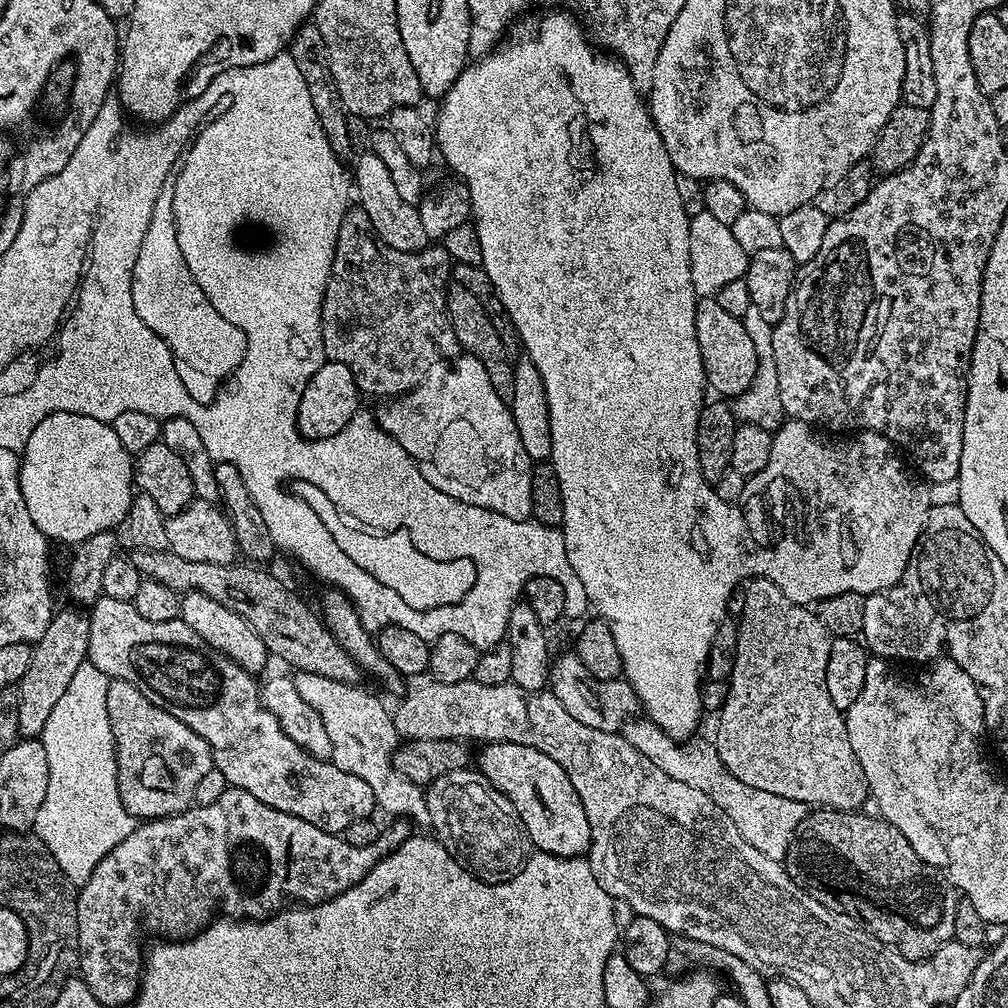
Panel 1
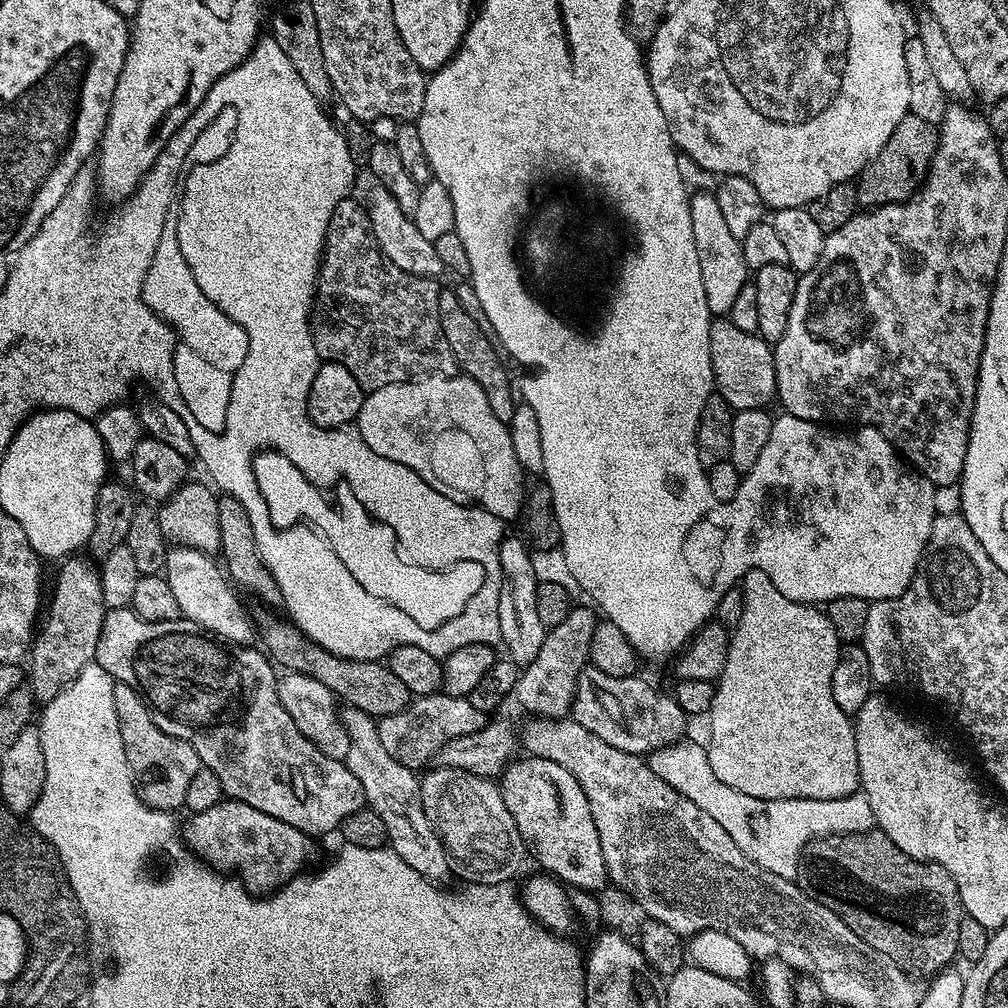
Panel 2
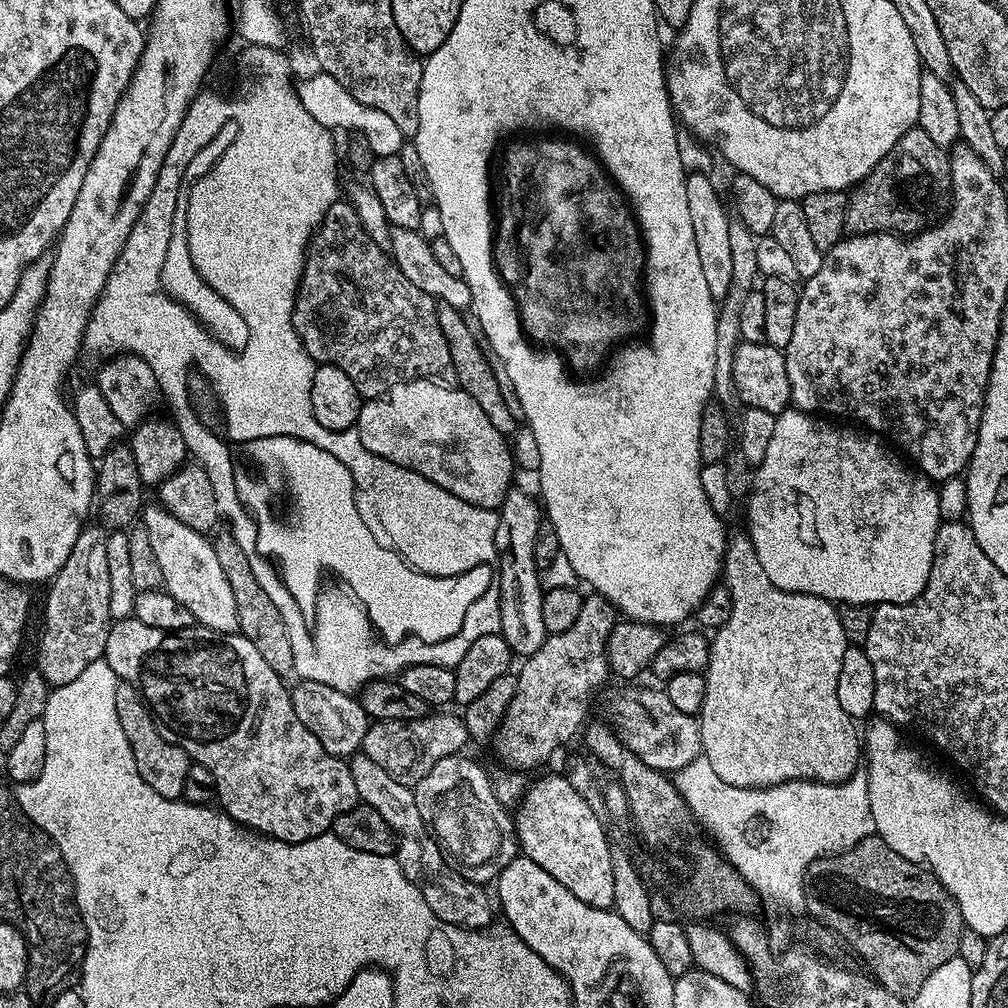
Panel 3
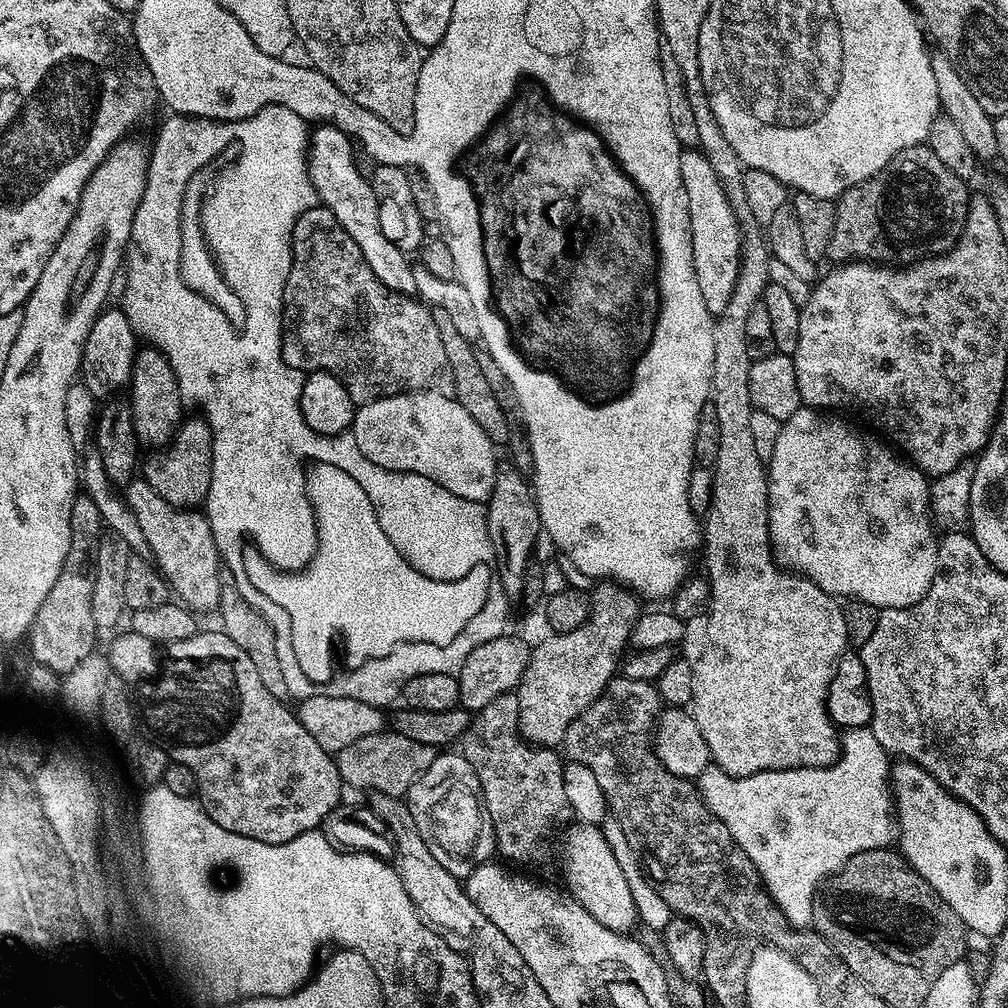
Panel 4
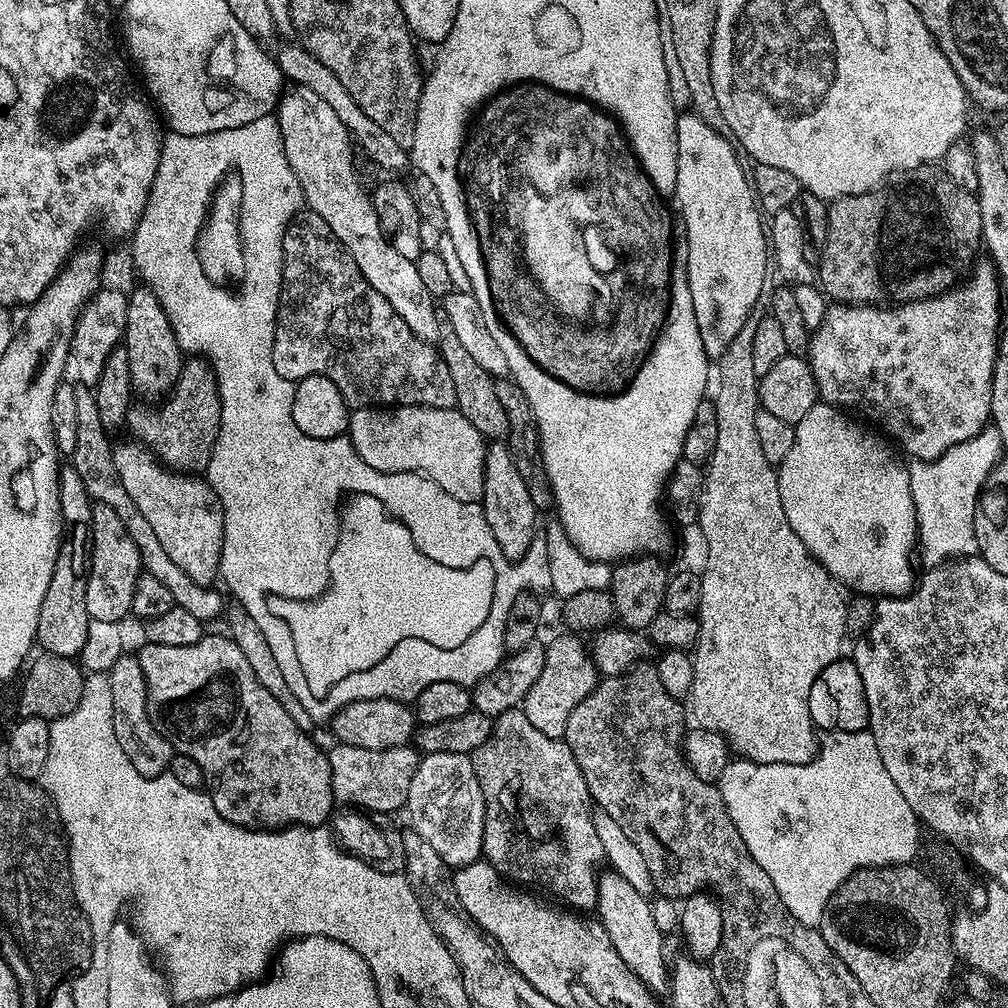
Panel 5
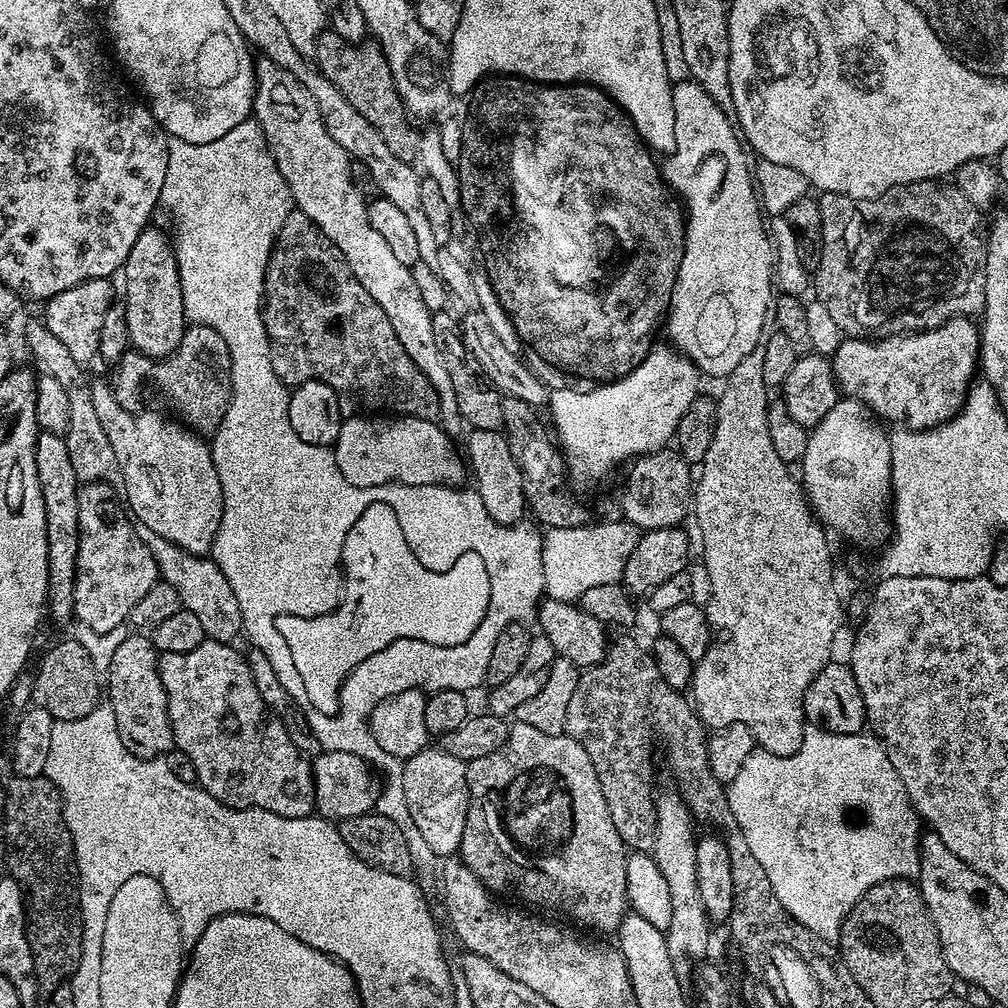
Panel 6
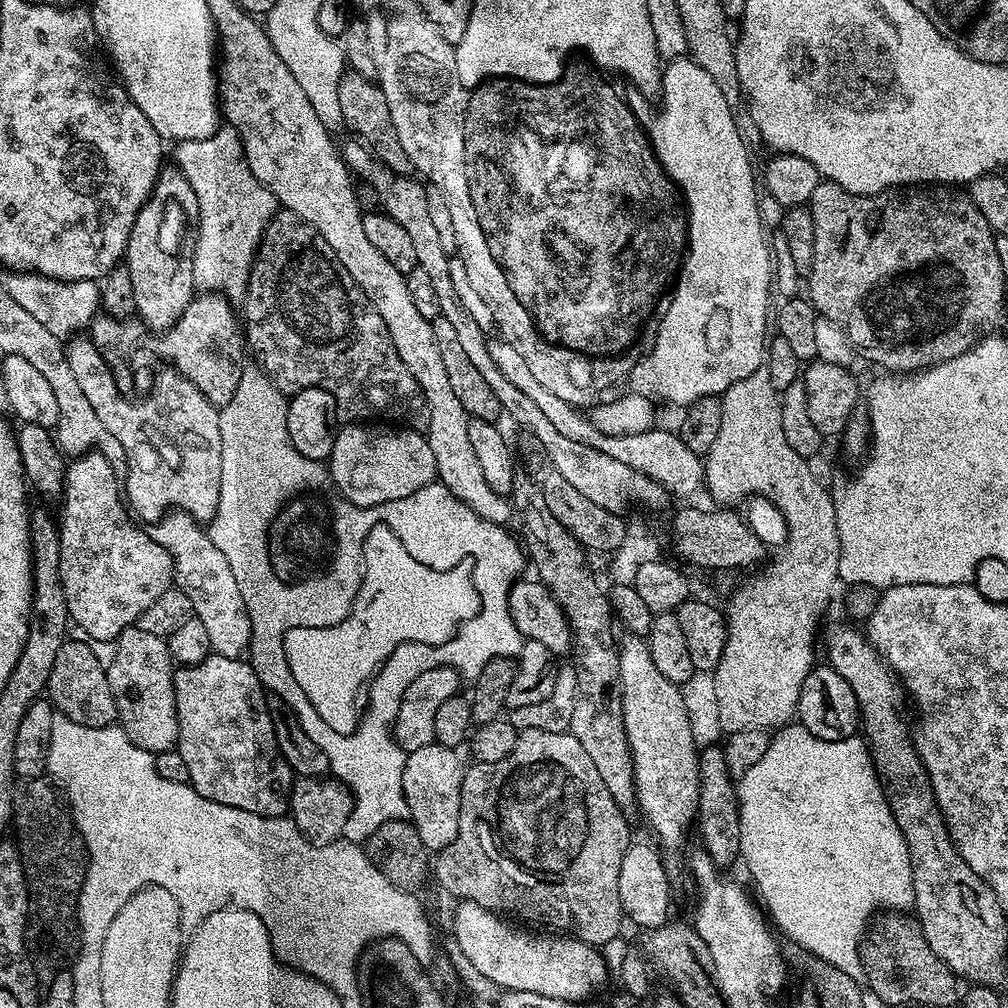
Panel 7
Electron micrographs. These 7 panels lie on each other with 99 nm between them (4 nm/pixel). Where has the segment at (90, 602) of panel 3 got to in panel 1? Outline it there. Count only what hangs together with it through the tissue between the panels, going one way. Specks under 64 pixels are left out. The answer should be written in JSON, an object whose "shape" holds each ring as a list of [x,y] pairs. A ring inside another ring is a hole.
{"shape":[[[68,606],[65,612],[57,611],[52,617],[50,626],[46,626],[46,634],[32,645],[32,657],[26,674],[22,674],[16,688],[18,694],[18,730],[24,738],[43,737],[44,727],[50,719],[50,713],[62,694],[66,694],[66,686],[70,686],[70,678],[78,666],[88,660],[88,643],[90,630],[88,618],[83,611]]]}

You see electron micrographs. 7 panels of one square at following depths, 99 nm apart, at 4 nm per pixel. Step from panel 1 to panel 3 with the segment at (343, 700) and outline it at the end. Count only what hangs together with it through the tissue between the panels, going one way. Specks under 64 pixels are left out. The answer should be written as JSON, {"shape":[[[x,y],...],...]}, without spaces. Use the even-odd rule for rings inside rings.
{"shape":[[[353,755],[350,767],[360,800],[374,806],[374,810],[378,810],[378,814],[386,818],[386,822],[392,828],[393,837],[398,841],[394,855],[400,861],[400,869],[419,886],[422,898],[426,898],[430,910],[434,910],[437,918],[447,924],[456,924],[459,928],[469,930],[487,929],[488,923],[492,920],[493,897],[488,897],[484,893],[485,885],[462,878],[446,862],[435,838],[428,833],[428,827],[422,822],[422,814],[418,814],[415,791],[409,785],[398,782],[390,774],[386,774],[386,770],[378,766],[378,762],[370,762],[366,755]]]}

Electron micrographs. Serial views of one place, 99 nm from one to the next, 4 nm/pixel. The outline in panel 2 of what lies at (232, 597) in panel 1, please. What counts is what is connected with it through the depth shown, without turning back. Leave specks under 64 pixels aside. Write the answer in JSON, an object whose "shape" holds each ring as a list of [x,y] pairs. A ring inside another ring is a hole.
{"shape":[[[284,618],[272,620],[265,626],[262,648],[281,669],[318,678],[318,682],[336,693],[347,707],[362,710],[373,718],[398,714],[398,710],[405,708],[414,698],[412,692],[406,690],[406,686],[394,674],[394,670],[388,668],[387,663],[329,656],[312,640],[305,640],[296,625]]]}

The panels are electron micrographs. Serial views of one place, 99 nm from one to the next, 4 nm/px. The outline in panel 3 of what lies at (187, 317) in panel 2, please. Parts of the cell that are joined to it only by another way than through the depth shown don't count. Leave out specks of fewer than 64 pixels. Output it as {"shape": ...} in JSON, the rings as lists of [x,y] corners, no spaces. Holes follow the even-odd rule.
{"shape":[[[180,198],[180,202],[175,202],[172,208],[171,223],[168,224],[168,238],[172,238],[170,254],[166,260],[166,270],[164,270],[164,280],[170,289],[172,296],[182,298],[184,311],[194,315],[196,323],[201,327],[201,331],[208,336],[212,344],[219,344],[220,348],[227,349],[228,354],[246,354],[246,326],[244,322],[232,312],[232,302],[222,294],[216,292],[215,288],[206,286],[204,277],[200,276],[200,268],[194,260],[194,248],[192,248],[192,224],[190,224],[190,214],[184,216],[184,204],[186,200]]]}

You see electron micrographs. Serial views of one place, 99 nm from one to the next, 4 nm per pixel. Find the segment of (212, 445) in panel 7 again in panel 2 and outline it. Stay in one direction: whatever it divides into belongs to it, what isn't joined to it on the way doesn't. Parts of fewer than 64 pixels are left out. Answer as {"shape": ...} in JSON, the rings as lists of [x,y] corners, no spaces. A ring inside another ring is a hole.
{"shape":[[[179,546],[168,548],[163,575],[167,576],[170,590],[177,598],[181,617],[200,625],[205,633],[221,641],[229,644],[251,645],[253,643],[252,620],[248,617],[243,602],[236,597],[237,589],[230,583],[225,569],[212,560],[215,559],[209,553],[199,552],[193,548]]]}

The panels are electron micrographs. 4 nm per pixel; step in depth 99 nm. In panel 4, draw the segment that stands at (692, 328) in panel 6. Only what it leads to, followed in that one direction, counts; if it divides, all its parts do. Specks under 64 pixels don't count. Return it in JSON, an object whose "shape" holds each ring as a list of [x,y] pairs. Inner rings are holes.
{"shape":[[[684,150],[680,153],[682,162],[682,183],[686,186],[686,198],[690,202],[690,230],[694,238],[694,270],[698,274],[698,286],[702,289],[702,298],[713,314],[723,314],[734,286],[740,280],[740,253],[742,251],[742,233],[740,219],[734,214],[730,198],[710,162],[710,158],[700,150]]]}

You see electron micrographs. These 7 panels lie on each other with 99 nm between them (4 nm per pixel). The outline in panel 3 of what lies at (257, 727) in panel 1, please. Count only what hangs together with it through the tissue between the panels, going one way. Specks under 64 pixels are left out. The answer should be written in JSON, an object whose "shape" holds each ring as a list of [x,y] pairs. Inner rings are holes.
{"shape":[[[129,618],[117,620],[109,628],[106,650],[102,658],[110,666],[110,670],[114,670],[114,674],[119,680],[127,687],[129,684],[130,687],[137,688],[144,695],[143,703],[152,715],[153,724],[157,728],[158,734],[166,742],[180,747],[188,755],[189,761],[206,766],[206,770],[210,770],[210,774],[214,774],[216,800],[219,807],[224,815],[231,820],[235,820],[237,824],[245,829],[273,840],[281,840],[287,844],[306,842],[315,836],[325,835],[331,829],[333,822],[360,800],[358,790],[354,786],[351,767],[341,757],[326,751],[322,746],[322,742],[318,742],[318,738],[314,738],[314,734],[310,734],[310,730],[306,730],[306,726],[302,726],[298,714],[294,714],[289,685],[284,685],[287,683],[268,665],[266,658],[262,658],[262,654],[258,654],[254,642],[247,640],[244,635],[217,634],[199,626],[178,630],[177,632],[167,632],[166,630],[154,630],[154,626],[146,626],[146,622],[138,622],[134,618]]]}

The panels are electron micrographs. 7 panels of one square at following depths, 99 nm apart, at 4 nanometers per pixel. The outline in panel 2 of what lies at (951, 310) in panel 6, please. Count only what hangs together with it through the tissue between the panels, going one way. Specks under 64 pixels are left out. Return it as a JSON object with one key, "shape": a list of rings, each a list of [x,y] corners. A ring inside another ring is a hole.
{"shape":[[[911,114],[894,126],[894,134],[878,150],[878,154],[860,172],[855,181],[856,203],[861,209],[877,208],[883,204],[900,204],[920,191],[921,184],[928,177],[928,167],[936,153],[937,129],[930,122]]]}

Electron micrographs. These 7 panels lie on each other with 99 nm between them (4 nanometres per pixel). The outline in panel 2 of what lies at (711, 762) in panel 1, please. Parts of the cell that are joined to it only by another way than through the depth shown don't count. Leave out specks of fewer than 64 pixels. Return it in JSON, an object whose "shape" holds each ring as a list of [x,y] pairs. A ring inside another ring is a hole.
{"shape":[[[688,738],[649,752],[646,759],[650,770],[654,770],[654,774],[658,774],[662,782],[678,790],[678,794],[690,798],[690,802],[694,802],[700,810],[706,810],[706,814],[710,814],[710,818],[714,818],[714,822],[718,822],[718,826],[722,826],[722,830],[730,834],[734,846],[738,846],[738,850],[742,850],[746,858],[762,866],[762,870],[778,874],[787,880],[795,881],[800,851],[810,841],[817,840],[820,836],[871,832],[876,822],[874,810],[870,810],[870,802],[862,790],[846,798],[829,800],[750,798],[750,794],[742,794],[734,790],[734,786],[718,782],[718,774],[714,774],[710,766],[707,747],[703,743],[691,744]]]}

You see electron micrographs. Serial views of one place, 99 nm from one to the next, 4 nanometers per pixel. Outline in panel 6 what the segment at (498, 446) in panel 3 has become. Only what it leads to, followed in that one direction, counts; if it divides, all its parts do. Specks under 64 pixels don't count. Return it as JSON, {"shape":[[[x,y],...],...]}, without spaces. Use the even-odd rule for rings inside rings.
{"shape":[[[361,414],[349,416],[341,423],[334,445],[338,470],[359,488],[383,484],[463,485],[466,464],[456,453],[449,433],[436,420],[423,420],[403,414]]]}

